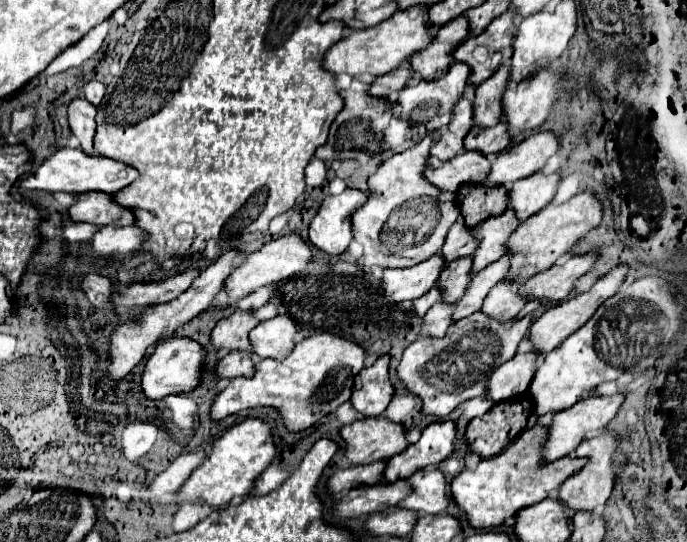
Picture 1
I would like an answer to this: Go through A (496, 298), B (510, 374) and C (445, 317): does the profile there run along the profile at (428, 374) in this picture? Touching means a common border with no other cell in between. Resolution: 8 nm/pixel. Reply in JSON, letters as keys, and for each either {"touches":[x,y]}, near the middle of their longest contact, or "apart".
{"A":{"touches":[496,317]},"B":{"touches":[501,364]},"C":{"touches":[437,336]}}

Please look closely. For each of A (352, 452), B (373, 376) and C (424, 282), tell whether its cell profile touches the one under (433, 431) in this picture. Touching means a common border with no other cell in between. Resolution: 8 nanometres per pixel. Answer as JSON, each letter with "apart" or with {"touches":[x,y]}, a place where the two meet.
{"A":{"touches":[398,453]},"B":"apart","C":"apart"}

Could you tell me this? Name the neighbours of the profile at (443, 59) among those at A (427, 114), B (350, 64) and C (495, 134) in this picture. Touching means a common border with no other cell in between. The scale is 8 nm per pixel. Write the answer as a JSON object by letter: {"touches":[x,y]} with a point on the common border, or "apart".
{"A":{"touches":[438,77]},"B":{"touches":[424,47]},"C":"apart"}

